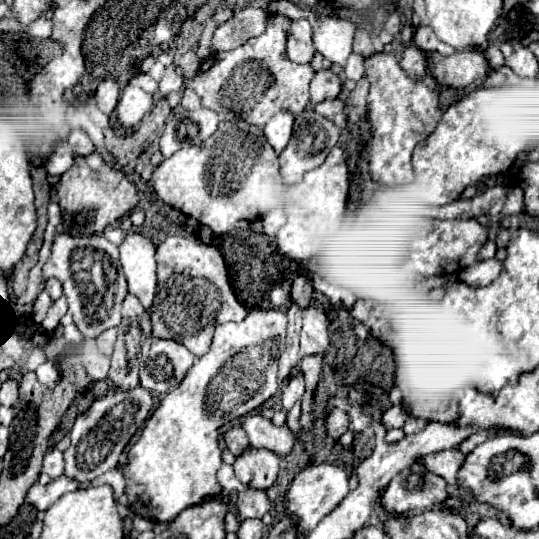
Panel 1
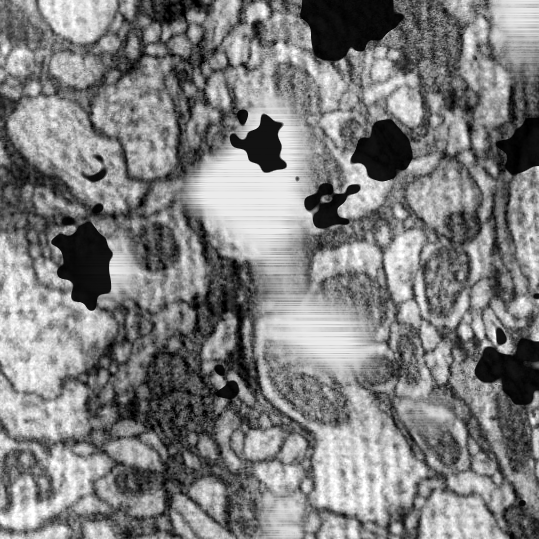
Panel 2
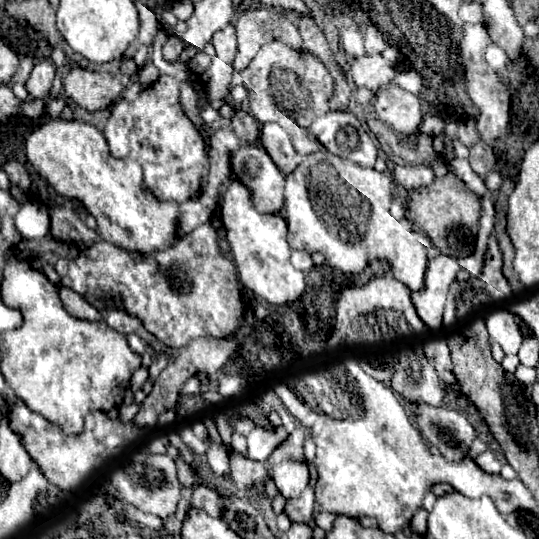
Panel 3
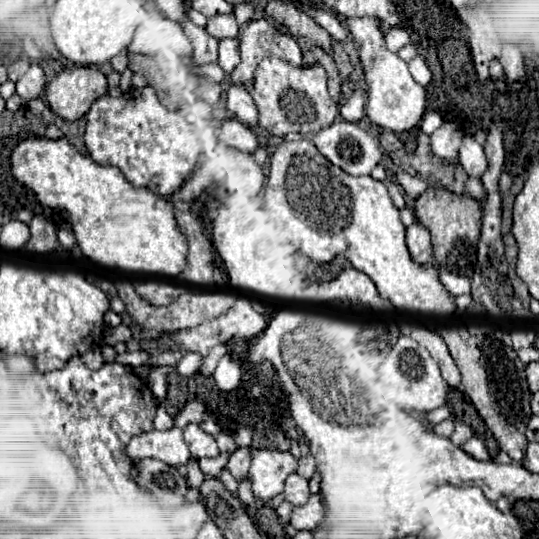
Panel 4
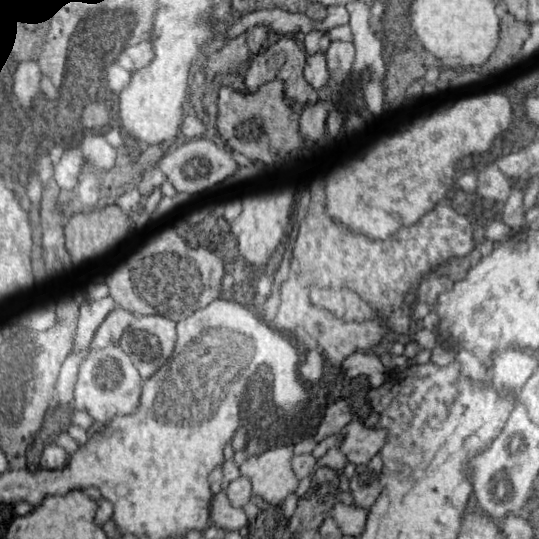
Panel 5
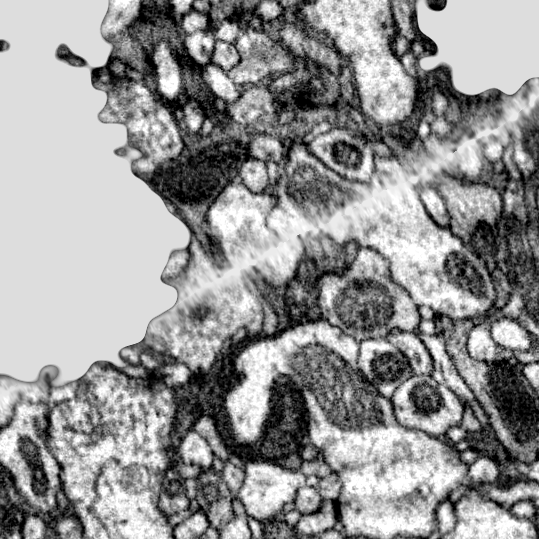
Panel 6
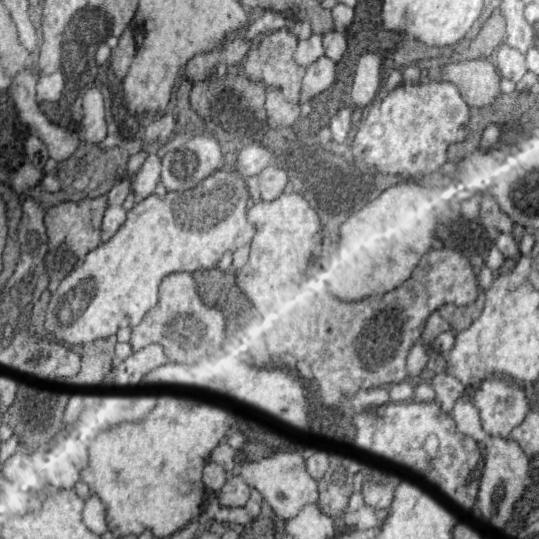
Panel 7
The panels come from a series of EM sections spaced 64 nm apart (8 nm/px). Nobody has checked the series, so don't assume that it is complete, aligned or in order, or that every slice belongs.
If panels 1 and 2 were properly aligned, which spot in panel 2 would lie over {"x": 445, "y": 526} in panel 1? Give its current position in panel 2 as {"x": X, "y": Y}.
{"x": 93, "y": 526}

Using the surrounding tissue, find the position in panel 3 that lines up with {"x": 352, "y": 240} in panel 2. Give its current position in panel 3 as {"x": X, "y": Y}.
{"x": 378, "y": 274}

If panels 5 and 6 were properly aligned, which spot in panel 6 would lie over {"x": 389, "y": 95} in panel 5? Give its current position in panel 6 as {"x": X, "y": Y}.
{"x": 154, "y": 76}

